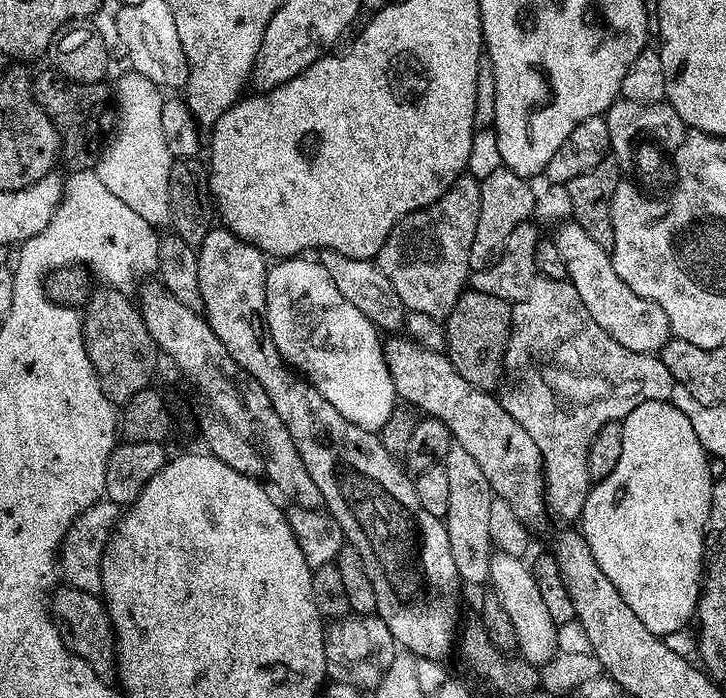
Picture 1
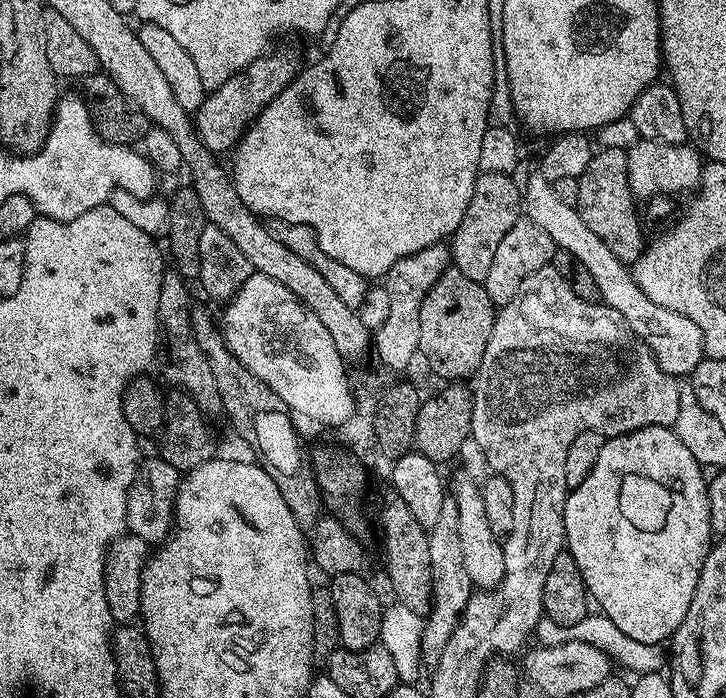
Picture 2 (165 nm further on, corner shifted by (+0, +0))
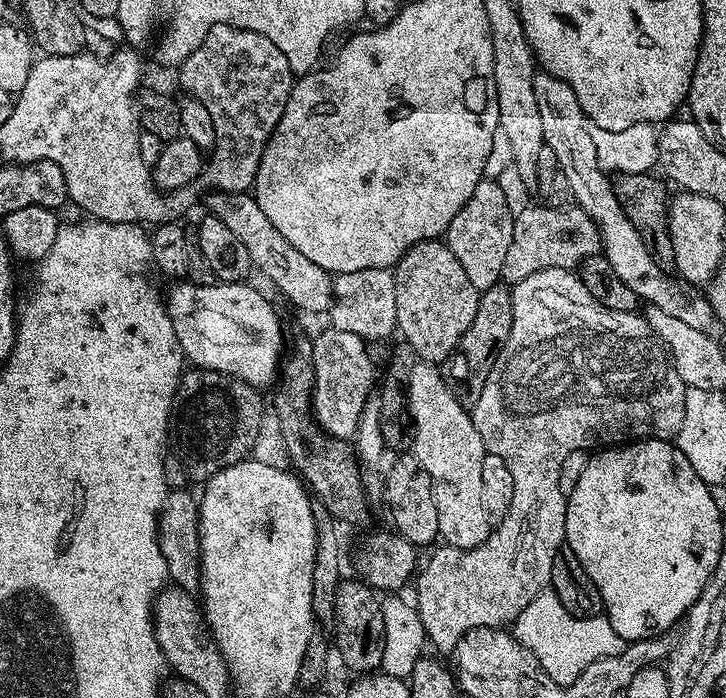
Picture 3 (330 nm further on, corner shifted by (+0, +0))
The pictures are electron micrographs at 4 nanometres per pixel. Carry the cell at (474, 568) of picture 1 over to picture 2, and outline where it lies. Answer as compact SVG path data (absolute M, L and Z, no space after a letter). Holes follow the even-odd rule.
M445 498L442 502L442 511L438 522L428 532L428 545L430 546L430 574L432 575L432 609L423 617L420 629L420 658L425 665L434 666L438 658L442 658L442 650L450 643L454 630L458 630L458 622L466 610L466 602L470 602L474 585L470 574L466 574L466 565L462 559L462 545L458 538L458 506L455 499Z

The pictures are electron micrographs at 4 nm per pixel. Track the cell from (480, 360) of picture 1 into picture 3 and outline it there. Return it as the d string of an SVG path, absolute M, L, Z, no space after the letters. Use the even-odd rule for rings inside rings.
M423 240L413 246L394 269L396 277L396 327L403 343L414 350L417 361L426 364L443 365L448 357L460 346L462 334L470 330L470 322L474 322L474 314L478 314L479 290L466 278L466 270L462 270L462 262L454 258L454 250L443 240Z

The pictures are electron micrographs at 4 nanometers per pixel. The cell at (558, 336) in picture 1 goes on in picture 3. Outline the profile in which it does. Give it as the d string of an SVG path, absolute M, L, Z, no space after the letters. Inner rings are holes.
M551 268L550 270L540 270L538 274L530 274L530 278L515 281L511 285L511 290L514 326L510 326L510 342L506 342L506 346L502 346L502 350L482 386L482 394L478 394L478 402L471 405L470 411L474 426L484 443L485 452L498 454L498 458L502 458L502 462L506 462L506 467L509 468L510 475L514 478L514 502L510 502L508 513L499 517L498 523L486 538L486 542L473 548L440 546L440 549L425 564L423 561L414 580L414 585L416 584L414 607L418 619L424 623L427 643L431 647L433 644L438 651L448 652L448 654L455 653L456 644L471 628L499 629L501 626L511 625L518 618L518 614L522 614L522 610L526 610L526 606L530 606L530 602L534 602L536 595L551 585L551 567L555 555L558 554L560 548L565 547L564 531L566 530L568 497L560 485L560 471L562 470L562 462L566 462L568 455L574 454L574 450L579 448L592 450L597 446L619 446L633 440L651 438L672 442L675 441L678 430L682 430L682 418L686 418L686 385L682 382L682 378L668 354L668 348L656 337L654 330L648 325L647 319L643 315L638 316L639 314L635 311L619 312L600 305L591 296L579 275L566 268Z

